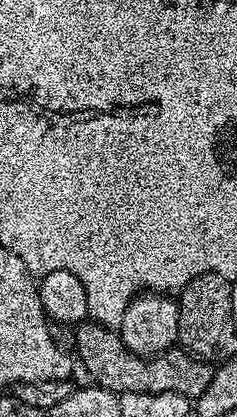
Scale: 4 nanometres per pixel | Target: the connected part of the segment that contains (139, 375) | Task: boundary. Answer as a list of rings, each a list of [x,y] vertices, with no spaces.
[[[84,322],[75,328],[74,355],[79,355],[83,368],[98,387],[120,392],[176,392],[188,398],[200,396],[211,381],[212,365],[176,346],[160,356],[138,356],[121,342],[114,327]]]

